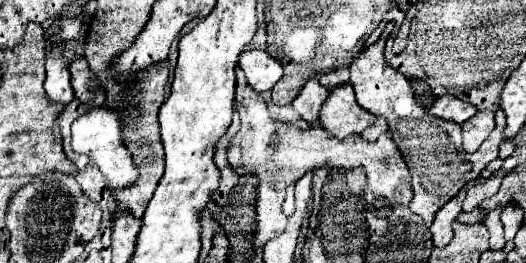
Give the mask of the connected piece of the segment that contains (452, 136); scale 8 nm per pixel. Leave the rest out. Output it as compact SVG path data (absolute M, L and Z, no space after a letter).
M394 21L386 25L382 31L380 39L360 51L354 61L350 63L350 85L354 87L356 101L362 109L370 111L376 117L384 117L390 125L390 135L394 143L398 145L400 153L404 155L404 161L408 163L410 175L412 175L412 189L414 197L410 201L412 213L420 215L424 223L430 227L434 221L436 211L448 203L458 191L466 185L466 181L472 181L480 175L482 167L496 159L498 155L498 145L504 141L504 117L498 113L494 115L496 127L494 131L486 137L486 141L480 145L476 153L466 153L462 149L462 139L460 139L460 127L456 123L444 123L444 119L436 119L426 113L424 107L420 107L414 99L414 91L410 87L410 81L396 73L396 69L388 67L384 61L384 43L388 35L394 29Z

